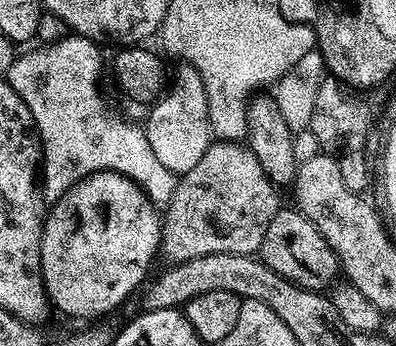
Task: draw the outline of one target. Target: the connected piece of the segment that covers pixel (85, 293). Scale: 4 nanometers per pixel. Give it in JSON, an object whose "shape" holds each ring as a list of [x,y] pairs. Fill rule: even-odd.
{"shape":[[[96,171],[51,204],[40,242],[44,293],[49,304],[76,319],[96,319],[128,298],[129,302],[137,288],[149,278],[152,258],[162,247],[162,215],[155,210],[159,211],[143,189],[117,171]]]}

